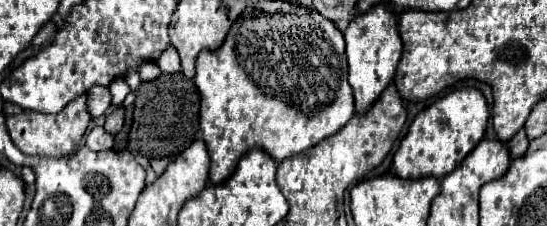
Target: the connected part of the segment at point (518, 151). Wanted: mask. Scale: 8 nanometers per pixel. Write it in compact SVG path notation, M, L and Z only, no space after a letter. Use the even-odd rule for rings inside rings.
M521 129L521 131L507 143L507 149L509 149L509 153L511 153L511 159L521 157L521 155L527 151L527 145L529 145L529 139L527 139L525 131Z

